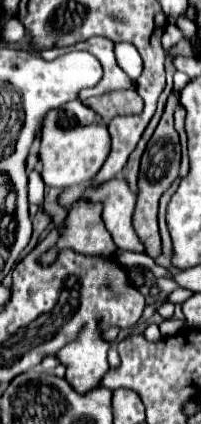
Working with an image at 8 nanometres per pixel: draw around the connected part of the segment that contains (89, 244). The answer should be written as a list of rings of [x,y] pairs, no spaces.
[[[75,203],[75,209],[69,211],[69,217],[65,221],[61,239],[40,256],[40,264],[51,265],[63,249],[75,249],[89,255],[113,255],[117,247],[109,231],[103,227],[101,211],[101,203]]]

